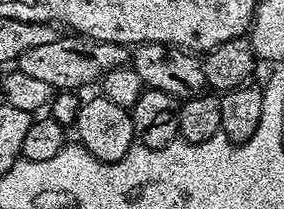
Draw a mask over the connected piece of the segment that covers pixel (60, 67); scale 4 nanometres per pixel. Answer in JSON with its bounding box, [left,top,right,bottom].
[16,36,132,92]

